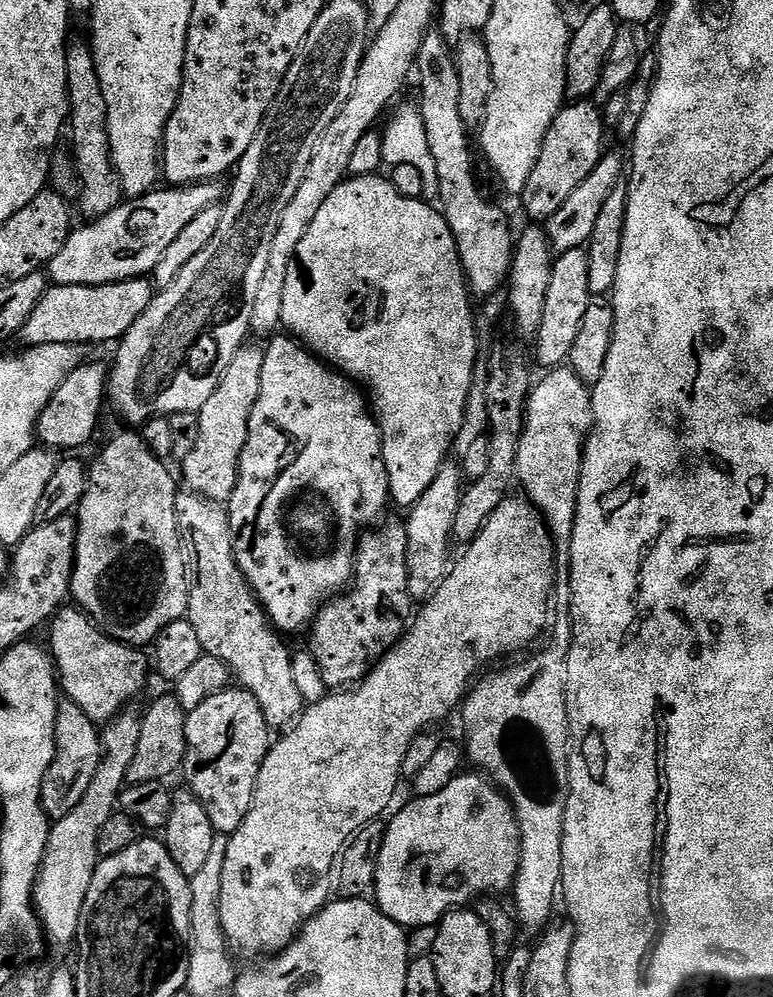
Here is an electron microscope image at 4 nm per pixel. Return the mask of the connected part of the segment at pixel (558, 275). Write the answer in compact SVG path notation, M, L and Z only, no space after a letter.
M587 247L559 253L552 262L550 290L546 290L546 310L542 310L542 326L534 337L536 360L541 369L551 370L568 364L568 355L570 350L574 350L574 338L578 338L586 306L590 306L593 298Z

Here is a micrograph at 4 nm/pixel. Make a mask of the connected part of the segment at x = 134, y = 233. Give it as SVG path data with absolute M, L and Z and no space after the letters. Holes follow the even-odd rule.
M201 182L187 186L164 186L164 189L122 202L110 214L93 219L85 228L73 227L66 246L54 254L46 275L53 285L98 286L117 284L123 280L147 277L158 266L170 242L202 210L217 207L222 200L219 183ZM129 203L129 204L128 204Z

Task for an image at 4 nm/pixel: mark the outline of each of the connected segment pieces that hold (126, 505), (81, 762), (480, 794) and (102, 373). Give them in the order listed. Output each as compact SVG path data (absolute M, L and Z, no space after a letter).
M124 430L128 432L120 432L108 445L104 448L104 453L96 460L96 465L91 465L88 474L88 485L84 491L84 496L80 500L78 509L78 523L76 526L76 565L74 566L74 574L72 575L71 599L74 601L75 607L81 612L85 612L90 617L93 625L99 628L107 636L111 636L114 640L119 640L122 644L130 644L133 646L151 645L156 639L156 635L166 626L170 626L170 622L175 620L183 620L188 614L188 569L184 562L184 554L182 551L182 541L180 539L180 531L178 530L178 522L176 521L176 493L178 485L172 481L172 476L168 473L169 465L158 459L158 457L150 451L144 444L143 435L134 433L132 430Z
M61 699L56 705L56 753L54 762L50 762L50 770L46 770L46 778L42 782L40 801L49 821L55 822L66 818L78 802L82 802L86 790L90 790L90 782L94 782L94 774L98 774L100 760L104 751L100 746L101 729L74 702Z
M461 774L455 776L450 782L450 786L446 786L446 790L438 790L438 794L412 798L412 801L392 821L387 821L384 829L382 850L376 859L374 900L381 912L386 913L394 923L405 930L428 927L428 929L431 929L439 924L440 920L448 912L463 909L465 906L471 905L477 898L484 898L489 894L500 894L496 892L504 892L507 888L509 891L516 883L516 872L520 869L520 824L516 820L516 809L512 807L511 800L492 783L491 779L485 778L480 774L475 775L467 776L467 774Z
M82 362L58 386L54 398L42 410L40 421L36 424L39 443L49 450L60 448L80 448L96 432L100 424L100 411L106 408L106 393L110 379L110 368L104 364Z

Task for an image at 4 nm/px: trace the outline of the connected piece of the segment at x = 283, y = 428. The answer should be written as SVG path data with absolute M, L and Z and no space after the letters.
M273 335L269 339L273 340L264 348L262 386L258 390L258 402L254 402L254 410L250 414L250 430L248 431L248 441L242 450L238 482L234 486L234 494L226 502L226 507L230 518L234 558L242 570L242 574L248 579L248 584L255 592L256 599L264 605L272 627L281 633L289 634L288 632L300 632L303 628L305 631L311 625L322 605L337 594L343 593L351 585L356 566L356 545L362 535L362 530L375 525L381 519L379 516L383 514L384 507L390 504L390 489L388 475L384 469L380 426L375 415L370 411L370 404L365 393L349 377L333 370L325 361L313 355L309 349L293 339L291 335L280 335Z

